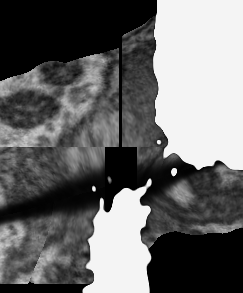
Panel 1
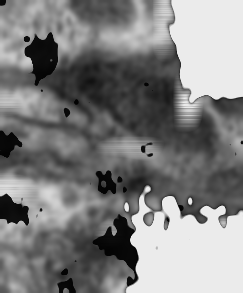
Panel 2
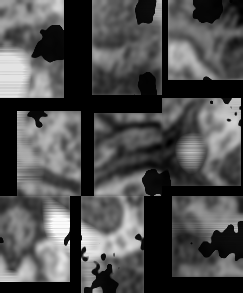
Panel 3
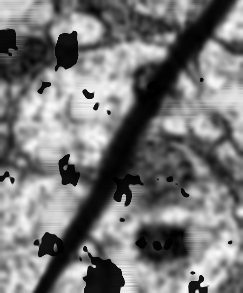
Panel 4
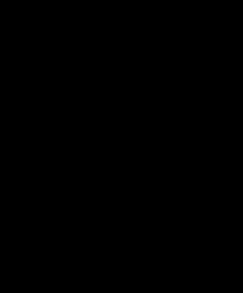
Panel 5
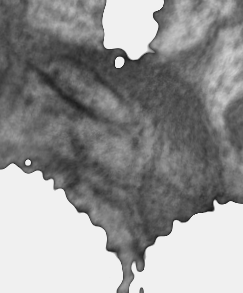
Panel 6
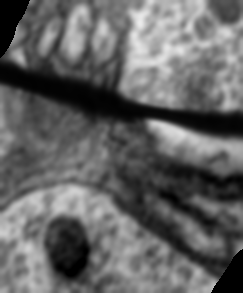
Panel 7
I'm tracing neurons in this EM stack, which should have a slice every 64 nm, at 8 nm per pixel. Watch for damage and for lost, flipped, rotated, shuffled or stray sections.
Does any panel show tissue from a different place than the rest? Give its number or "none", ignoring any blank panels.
4

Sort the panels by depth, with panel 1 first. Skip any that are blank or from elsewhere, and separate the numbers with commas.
1, 6, 2, 3, 7

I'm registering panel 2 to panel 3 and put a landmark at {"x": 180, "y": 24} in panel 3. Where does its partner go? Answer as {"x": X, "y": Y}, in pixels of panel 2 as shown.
{"x": 79, "y": 155}

